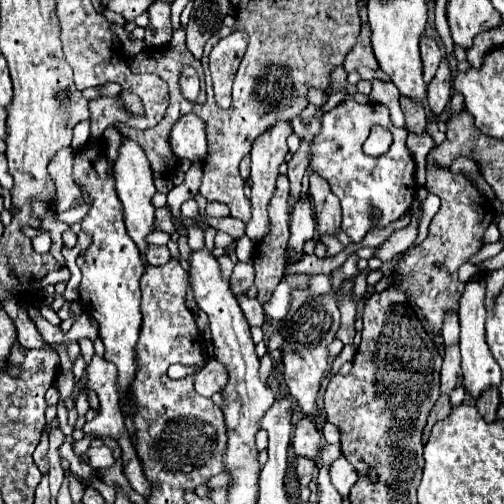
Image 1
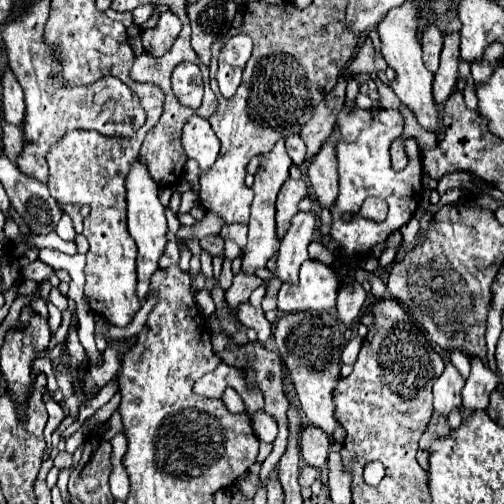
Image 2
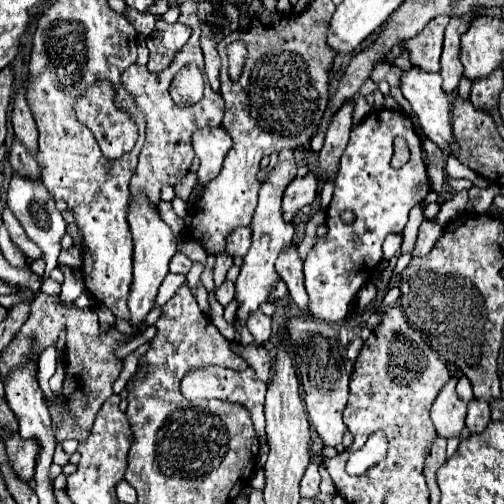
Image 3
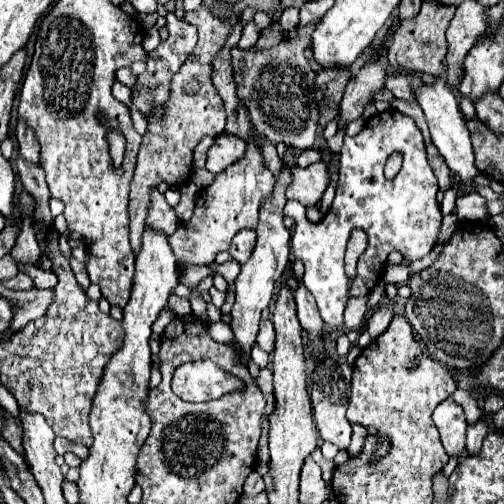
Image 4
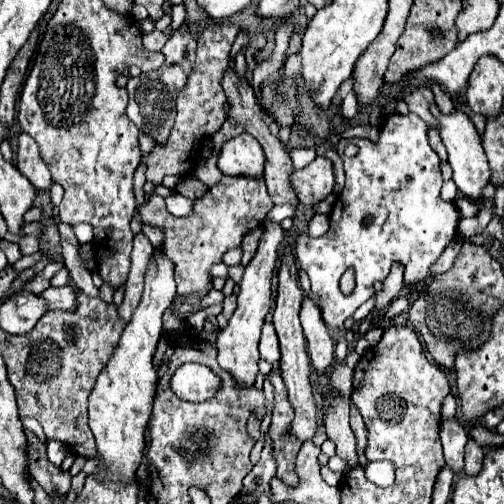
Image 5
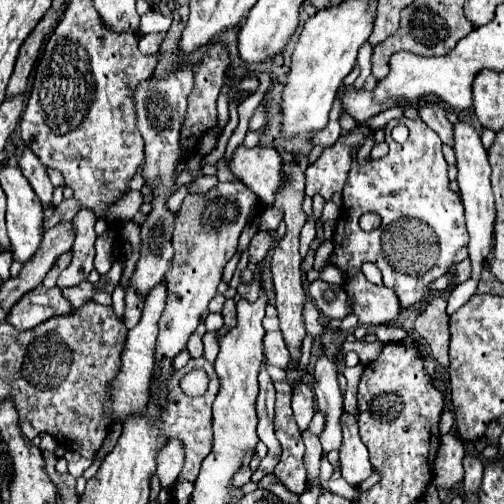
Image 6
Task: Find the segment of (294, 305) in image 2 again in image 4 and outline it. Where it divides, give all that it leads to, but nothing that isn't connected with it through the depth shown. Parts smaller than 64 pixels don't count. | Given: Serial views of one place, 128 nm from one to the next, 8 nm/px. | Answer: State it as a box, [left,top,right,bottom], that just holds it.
[283,110,444,328]

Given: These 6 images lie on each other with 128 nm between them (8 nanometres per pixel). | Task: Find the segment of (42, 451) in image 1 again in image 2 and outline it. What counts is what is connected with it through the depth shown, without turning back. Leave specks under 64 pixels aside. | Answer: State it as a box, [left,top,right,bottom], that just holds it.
[42,388,65,461]

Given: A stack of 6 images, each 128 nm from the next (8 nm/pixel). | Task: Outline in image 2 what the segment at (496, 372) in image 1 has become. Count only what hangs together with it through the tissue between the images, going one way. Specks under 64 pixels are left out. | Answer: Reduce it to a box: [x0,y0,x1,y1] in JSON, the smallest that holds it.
[462,360,498,412]

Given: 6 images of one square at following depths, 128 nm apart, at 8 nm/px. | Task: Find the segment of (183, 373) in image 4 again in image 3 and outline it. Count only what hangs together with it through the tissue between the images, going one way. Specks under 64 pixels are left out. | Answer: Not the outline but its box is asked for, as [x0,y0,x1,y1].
[180,366,266,446]

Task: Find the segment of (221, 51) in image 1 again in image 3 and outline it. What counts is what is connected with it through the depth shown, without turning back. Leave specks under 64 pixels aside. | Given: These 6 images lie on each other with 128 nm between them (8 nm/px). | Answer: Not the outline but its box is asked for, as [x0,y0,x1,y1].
[228,42,246,80]

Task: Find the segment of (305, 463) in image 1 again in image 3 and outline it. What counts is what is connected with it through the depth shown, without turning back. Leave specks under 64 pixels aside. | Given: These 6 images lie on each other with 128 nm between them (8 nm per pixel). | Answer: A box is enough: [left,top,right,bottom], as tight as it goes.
[302,464,320,498]

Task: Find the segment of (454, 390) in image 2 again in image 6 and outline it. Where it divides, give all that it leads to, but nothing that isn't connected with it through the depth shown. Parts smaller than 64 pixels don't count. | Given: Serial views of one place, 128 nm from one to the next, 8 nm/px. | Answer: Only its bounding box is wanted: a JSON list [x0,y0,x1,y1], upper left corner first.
[434,434,464,492]

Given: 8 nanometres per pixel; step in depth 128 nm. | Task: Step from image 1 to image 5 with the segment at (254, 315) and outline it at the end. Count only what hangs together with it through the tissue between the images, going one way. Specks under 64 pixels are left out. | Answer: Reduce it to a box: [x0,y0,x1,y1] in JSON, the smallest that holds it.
[260,322,280,364]

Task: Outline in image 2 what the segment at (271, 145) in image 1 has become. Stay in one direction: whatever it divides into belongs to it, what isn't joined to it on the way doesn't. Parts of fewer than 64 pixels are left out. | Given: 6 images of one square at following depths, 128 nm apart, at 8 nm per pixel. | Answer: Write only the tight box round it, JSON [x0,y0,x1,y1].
[242,140,292,274]

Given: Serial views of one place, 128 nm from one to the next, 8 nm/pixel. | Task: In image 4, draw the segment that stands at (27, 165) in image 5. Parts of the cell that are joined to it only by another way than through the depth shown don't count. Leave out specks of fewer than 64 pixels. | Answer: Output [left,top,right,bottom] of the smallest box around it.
[16,118,40,166]

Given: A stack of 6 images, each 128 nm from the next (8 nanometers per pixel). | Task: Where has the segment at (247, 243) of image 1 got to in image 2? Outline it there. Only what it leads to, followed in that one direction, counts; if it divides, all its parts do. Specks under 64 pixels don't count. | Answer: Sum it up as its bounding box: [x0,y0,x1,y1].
[256,212,314,284]

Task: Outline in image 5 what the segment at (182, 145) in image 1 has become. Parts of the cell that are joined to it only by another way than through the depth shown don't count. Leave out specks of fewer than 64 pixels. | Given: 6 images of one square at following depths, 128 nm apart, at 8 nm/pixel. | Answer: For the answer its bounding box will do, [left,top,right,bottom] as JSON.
[218,132,266,178]

